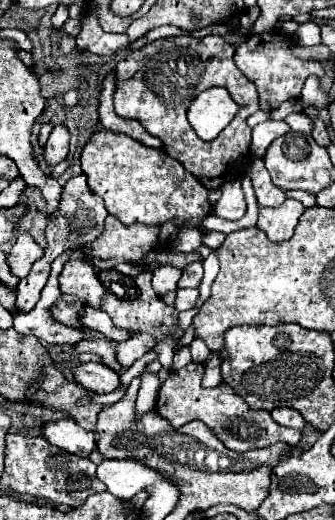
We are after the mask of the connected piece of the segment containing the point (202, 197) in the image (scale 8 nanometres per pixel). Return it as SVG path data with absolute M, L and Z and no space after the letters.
M107 129L95 131L83 147L81 169L87 175L91 191L105 201L107 211L123 225L161 225L169 219L177 219L179 227L201 229L201 219L211 213L207 201L209 191L197 177L165 151L147 147L125 133L113 133Z

